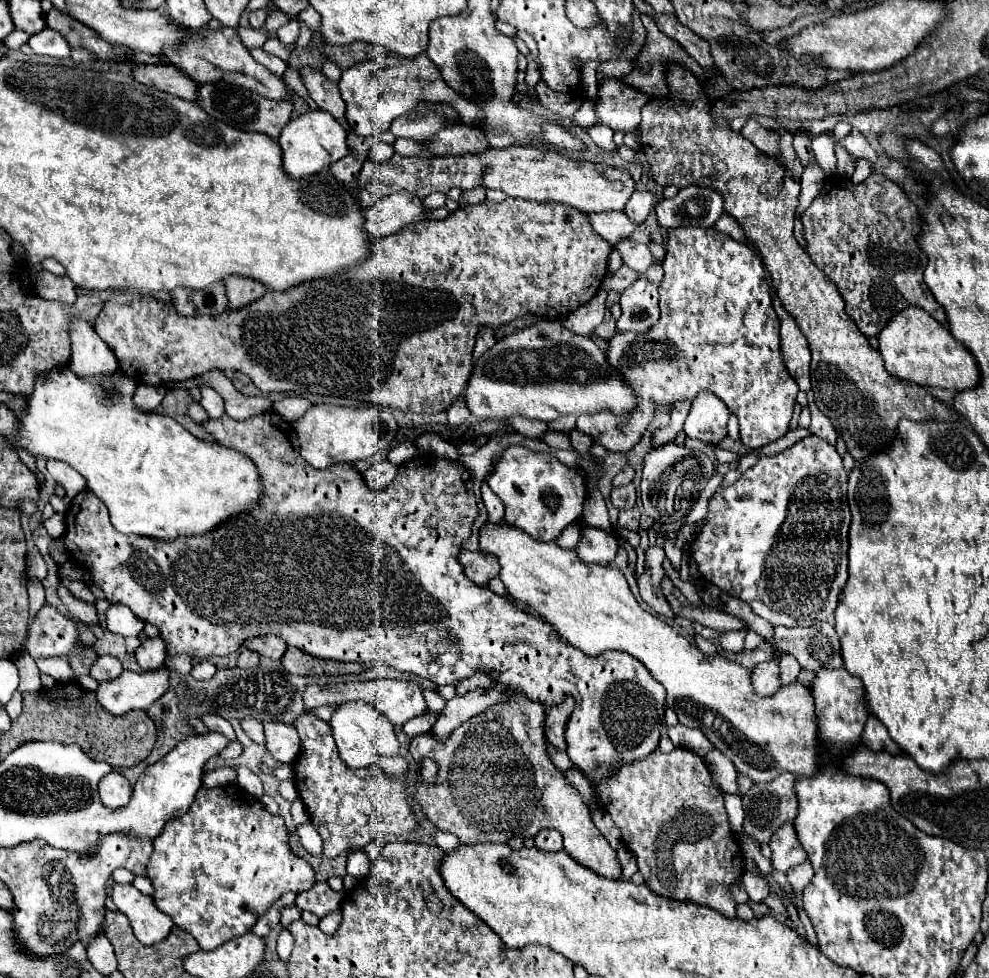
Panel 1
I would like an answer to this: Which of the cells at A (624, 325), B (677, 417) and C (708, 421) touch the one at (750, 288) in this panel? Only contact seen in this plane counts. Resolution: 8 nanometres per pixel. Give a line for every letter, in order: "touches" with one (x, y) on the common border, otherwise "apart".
A: touches (654, 325)
B: touches (681, 400)
C: touches (716, 396)

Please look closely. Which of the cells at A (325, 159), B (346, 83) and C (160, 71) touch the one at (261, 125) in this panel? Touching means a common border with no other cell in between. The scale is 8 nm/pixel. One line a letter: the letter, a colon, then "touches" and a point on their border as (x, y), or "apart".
A: touches (283, 128)
B: apart
C: touches (197, 92)

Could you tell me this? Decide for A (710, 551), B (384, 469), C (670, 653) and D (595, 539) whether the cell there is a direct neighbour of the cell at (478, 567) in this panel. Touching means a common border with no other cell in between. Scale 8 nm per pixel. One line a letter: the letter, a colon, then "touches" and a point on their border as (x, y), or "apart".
A: apart
B: apart
C: touches (495, 559)
D: apart

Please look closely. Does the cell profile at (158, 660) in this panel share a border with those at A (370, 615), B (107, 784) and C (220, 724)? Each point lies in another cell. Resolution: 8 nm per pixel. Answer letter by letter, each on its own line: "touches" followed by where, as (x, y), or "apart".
A: touches (163, 643)
B: apart
C: apart

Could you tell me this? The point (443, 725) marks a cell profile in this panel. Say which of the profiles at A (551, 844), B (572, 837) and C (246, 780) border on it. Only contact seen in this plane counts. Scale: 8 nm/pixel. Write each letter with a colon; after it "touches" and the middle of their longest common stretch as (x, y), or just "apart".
A: apart
B: touches (469, 718)
C: apart

